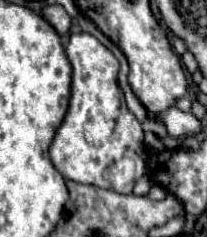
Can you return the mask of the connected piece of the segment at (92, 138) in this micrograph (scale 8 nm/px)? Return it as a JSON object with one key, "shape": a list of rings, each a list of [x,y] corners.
{"shape":[[[90,33],[72,35],[66,57],[72,65],[70,105],[52,139],[50,159],[64,179],[132,193],[134,183],[146,175],[146,149],[142,125],[126,107],[118,85],[118,59]]]}

